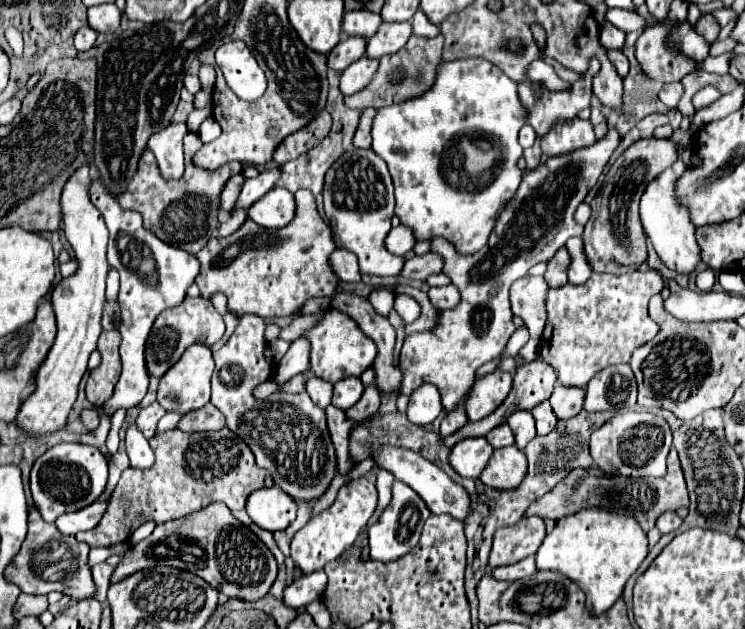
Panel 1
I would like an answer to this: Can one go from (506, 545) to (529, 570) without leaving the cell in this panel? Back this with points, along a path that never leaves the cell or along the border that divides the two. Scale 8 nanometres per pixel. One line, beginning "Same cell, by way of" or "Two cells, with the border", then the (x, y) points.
Two cells, with the border (489, 570), (498, 568), (499, 566), (508, 566), (511, 564), (516, 564), (517, 562), (523, 560), (523, 558), (534, 556)

